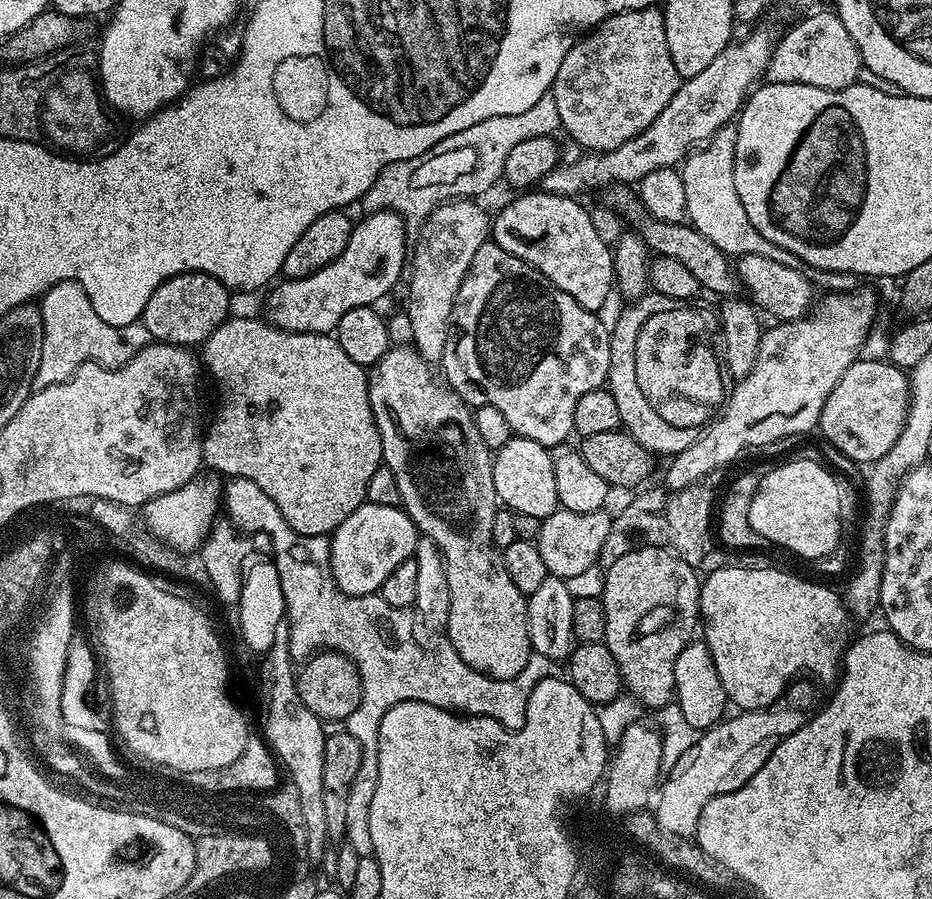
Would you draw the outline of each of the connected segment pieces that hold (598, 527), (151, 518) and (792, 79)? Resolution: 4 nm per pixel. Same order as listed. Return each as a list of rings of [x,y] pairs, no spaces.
[[[557,508],[554,514],[550,514],[546,519],[540,521],[540,529],[536,535],[534,543],[538,546],[538,554],[542,554],[542,562],[546,562],[546,570],[550,576],[559,576],[561,580],[574,578],[575,575],[582,574],[584,570],[597,563],[600,551],[604,548],[608,536],[613,535],[614,520],[611,515],[607,516],[607,511],[599,512],[571,512],[565,508]]]
[[[197,474],[193,480],[186,482],[186,486],[182,486],[178,490],[170,490],[170,494],[162,494],[142,506],[144,527],[163,540],[175,552],[195,553],[204,543],[208,537],[208,531],[218,519],[218,513],[222,508],[222,484],[215,475],[204,475]]]
[[[816,10],[796,24],[775,43],[768,63],[766,80],[769,84],[805,84],[822,90],[841,92],[860,79],[862,65],[860,51],[850,38],[850,30],[842,26],[842,18],[835,11]]]

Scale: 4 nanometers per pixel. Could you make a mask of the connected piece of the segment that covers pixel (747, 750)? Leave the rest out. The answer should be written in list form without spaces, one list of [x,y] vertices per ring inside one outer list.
[[[782,702],[770,708],[759,708],[753,712],[740,710],[735,714],[737,716],[729,715],[712,728],[703,729],[696,737],[696,744],[690,746],[682,758],[678,758],[673,768],[667,769],[666,779],[658,788],[654,815],[657,826],[668,836],[695,837],[698,818],[702,818],[706,802],[746,786],[746,782],[750,782],[750,778],[754,778],[754,774],[766,766],[766,758],[770,758],[781,740],[790,738],[790,734],[794,734],[810,719],[802,706]]]

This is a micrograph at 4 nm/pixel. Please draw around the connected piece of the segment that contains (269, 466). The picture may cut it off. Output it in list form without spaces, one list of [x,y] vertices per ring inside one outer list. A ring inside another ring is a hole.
[[[236,316],[224,321],[210,334],[210,338],[202,345],[202,364],[210,375],[216,379],[216,388],[220,391],[220,405],[216,408],[216,417],[212,425],[207,425],[202,436],[202,447],[204,449],[203,463],[208,464],[213,473],[224,478],[237,476],[238,478],[250,478],[250,482],[256,483],[262,491],[268,495],[282,510],[282,518],[298,534],[303,536],[328,536],[335,532],[354,510],[358,510],[360,504],[367,501],[366,486],[370,486],[370,477],[374,470],[382,467],[384,455],[382,454],[382,438],[378,434],[378,426],[374,422],[374,414],[370,410],[370,398],[368,397],[368,374],[365,365],[354,362],[349,358],[346,350],[337,342],[332,334],[306,334],[305,332],[287,332],[281,328],[275,328],[268,323],[267,319],[255,320],[252,316]]]

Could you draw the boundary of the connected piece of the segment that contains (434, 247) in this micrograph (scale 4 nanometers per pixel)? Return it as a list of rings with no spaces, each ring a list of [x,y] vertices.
[[[457,198],[440,204],[421,224],[418,233],[420,241],[417,244],[415,241],[414,251],[410,256],[406,311],[410,318],[411,329],[414,330],[412,344],[421,358],[433,366],[439,365],[444,359],[448,330],[452,327],[454,298],[470,270],[470,262],[474,262],[474,254],[478,254],[478,246],[482,246],[490,236],[490,216],[487,216],[476,204],[479,203],[472,198]]]

